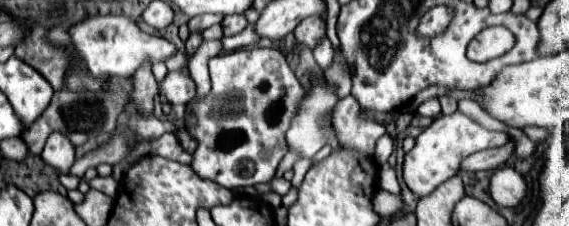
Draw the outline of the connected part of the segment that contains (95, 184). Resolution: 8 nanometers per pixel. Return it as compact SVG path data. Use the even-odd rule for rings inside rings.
M95 176L91 182L89 182L91 188L97 188L109 196L115 196L117 194L117 186L119 182L113 178L113 176Z

